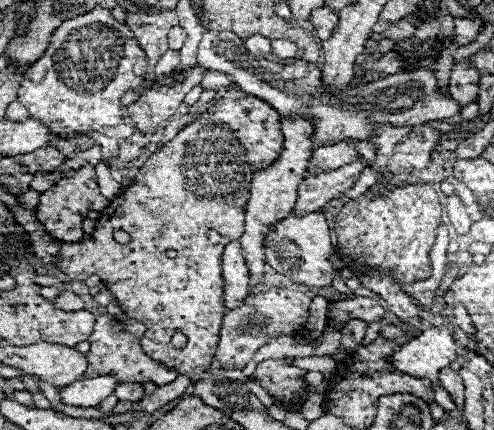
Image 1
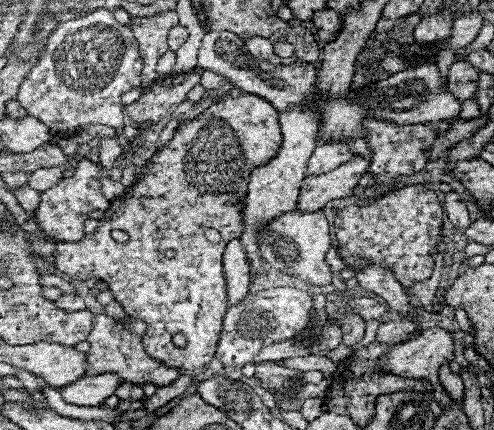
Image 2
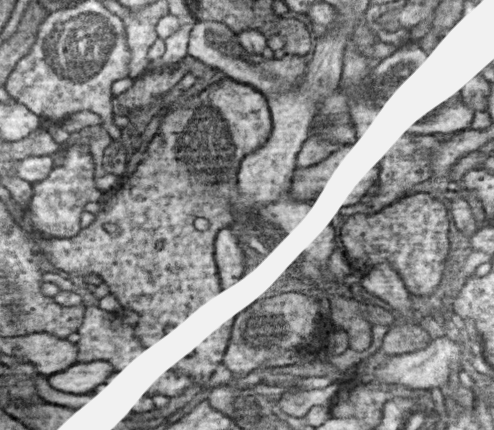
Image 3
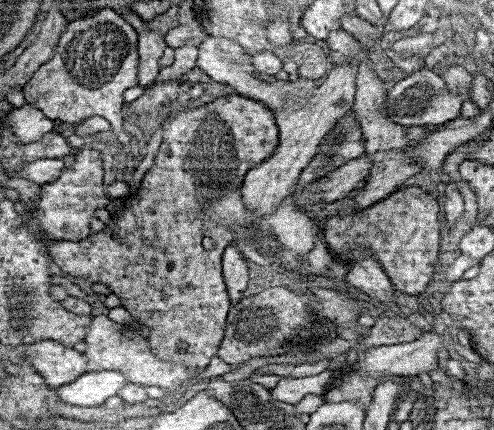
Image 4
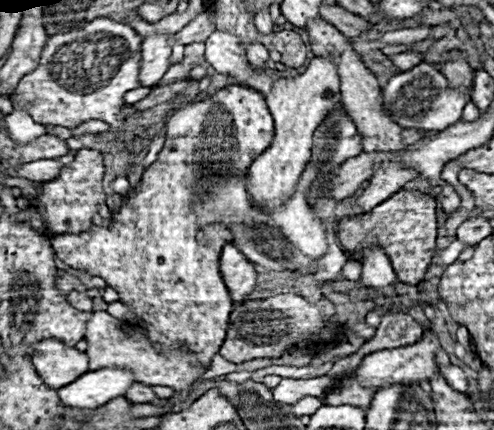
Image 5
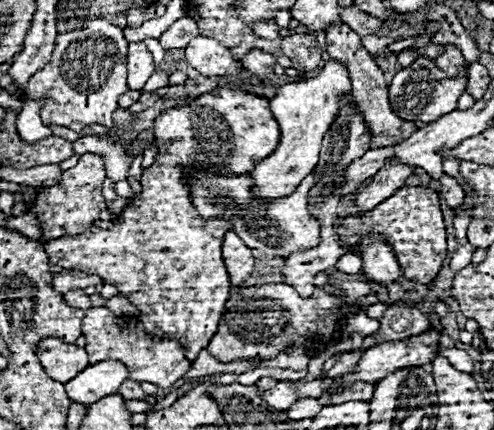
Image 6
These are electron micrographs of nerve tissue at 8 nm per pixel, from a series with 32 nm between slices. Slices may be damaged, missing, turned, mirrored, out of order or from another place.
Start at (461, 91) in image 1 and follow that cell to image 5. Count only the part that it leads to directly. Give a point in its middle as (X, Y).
(460, 73)

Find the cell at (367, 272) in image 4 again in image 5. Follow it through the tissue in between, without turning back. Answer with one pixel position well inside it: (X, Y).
(376, 271)

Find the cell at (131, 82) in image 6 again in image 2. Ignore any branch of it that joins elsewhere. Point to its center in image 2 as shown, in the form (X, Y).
(152, 33)

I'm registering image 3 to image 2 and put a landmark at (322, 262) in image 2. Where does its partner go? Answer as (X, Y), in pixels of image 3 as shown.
(328, 268)

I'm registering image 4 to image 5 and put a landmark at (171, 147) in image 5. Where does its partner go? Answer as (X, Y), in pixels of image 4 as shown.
(167, 151)

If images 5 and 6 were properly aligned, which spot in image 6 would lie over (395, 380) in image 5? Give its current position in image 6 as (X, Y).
(398, 369)

